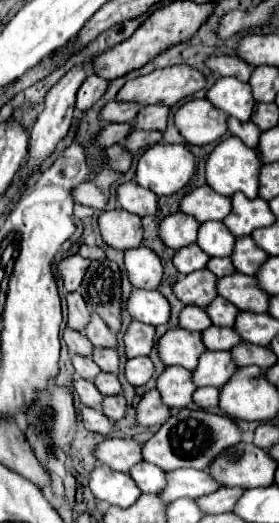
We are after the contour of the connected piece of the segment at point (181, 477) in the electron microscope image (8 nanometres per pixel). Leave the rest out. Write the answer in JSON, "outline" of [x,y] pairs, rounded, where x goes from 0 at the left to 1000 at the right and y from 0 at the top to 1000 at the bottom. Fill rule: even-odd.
{"outline":[[[624,899],[595,910],[602,929],[566,945],[588,960],[624,960],[638,952],[717,952],[796,933],[796,925],[774,922],[738,899]]]}

